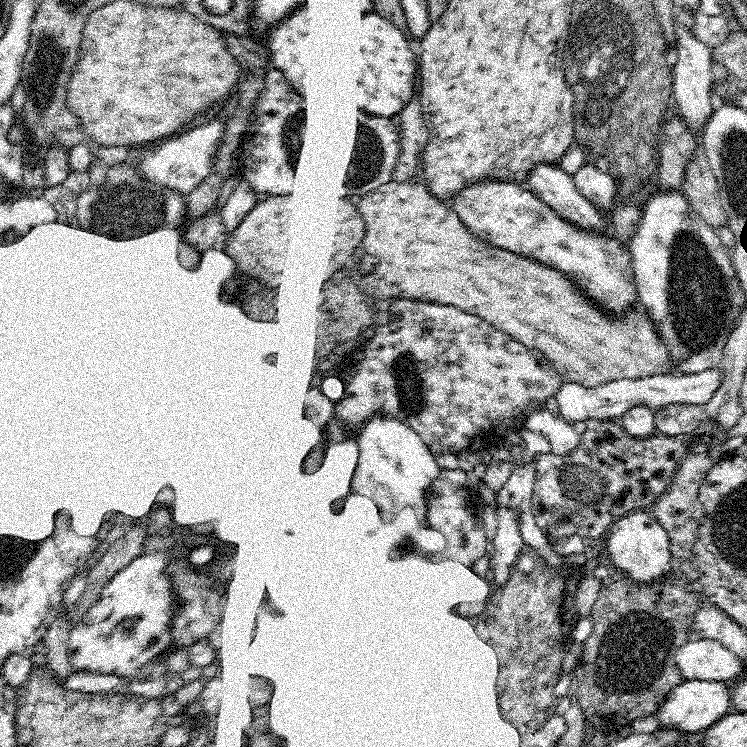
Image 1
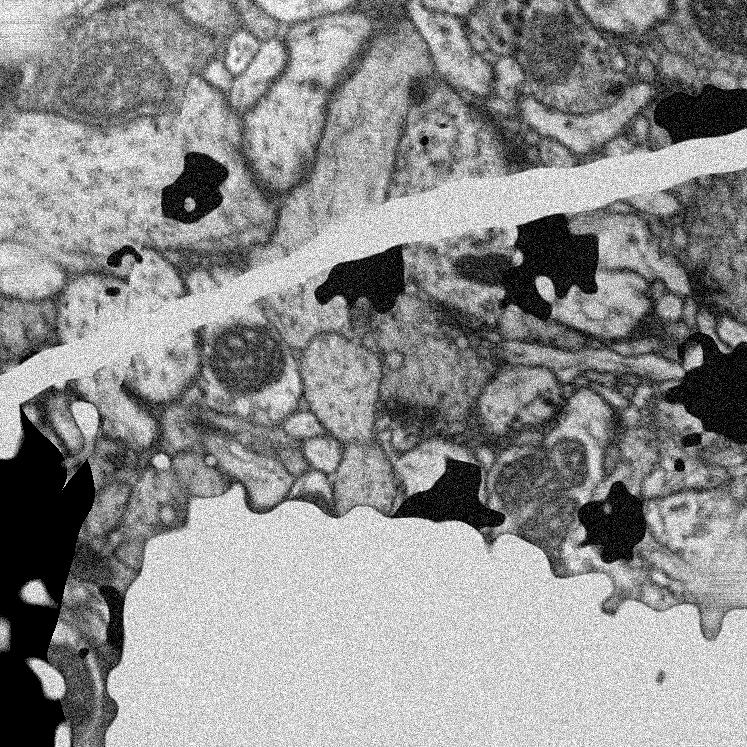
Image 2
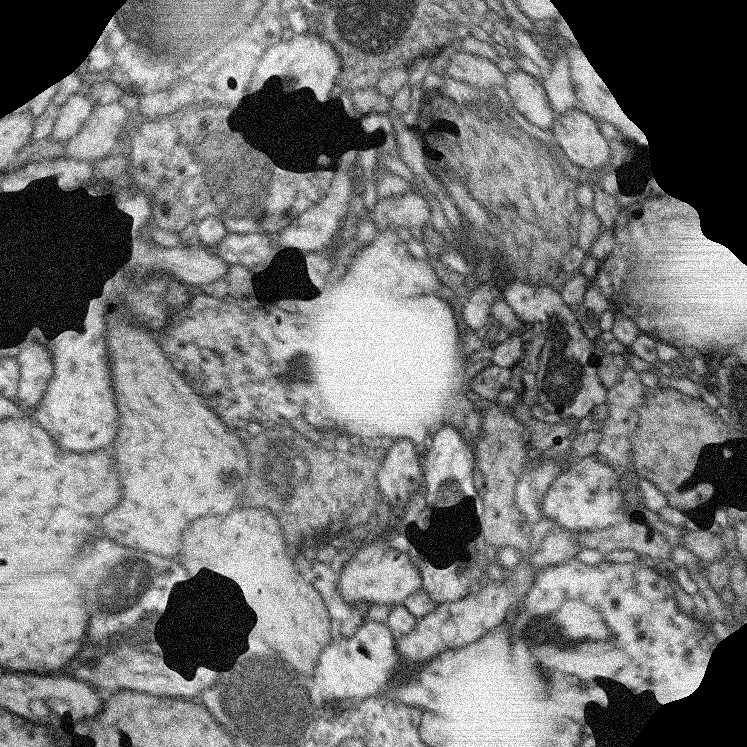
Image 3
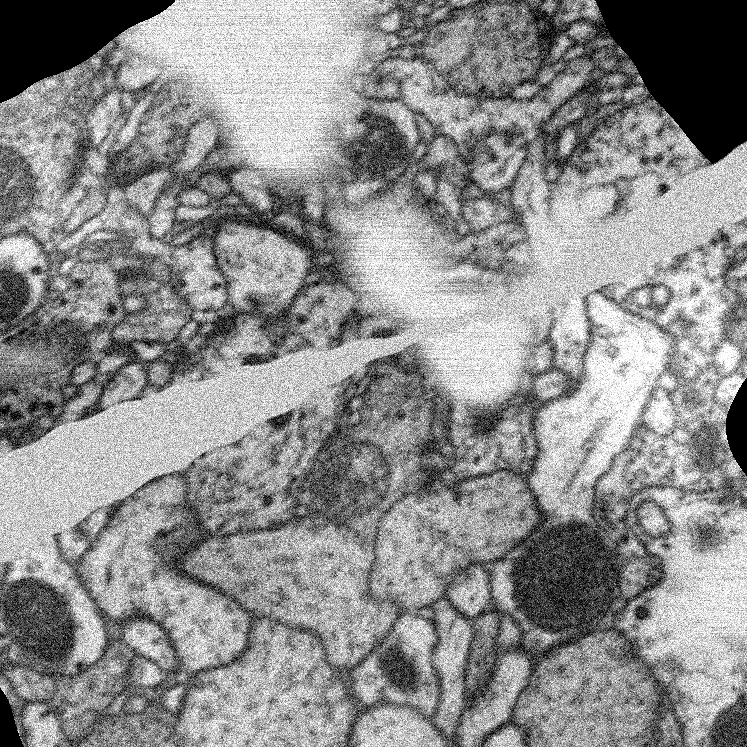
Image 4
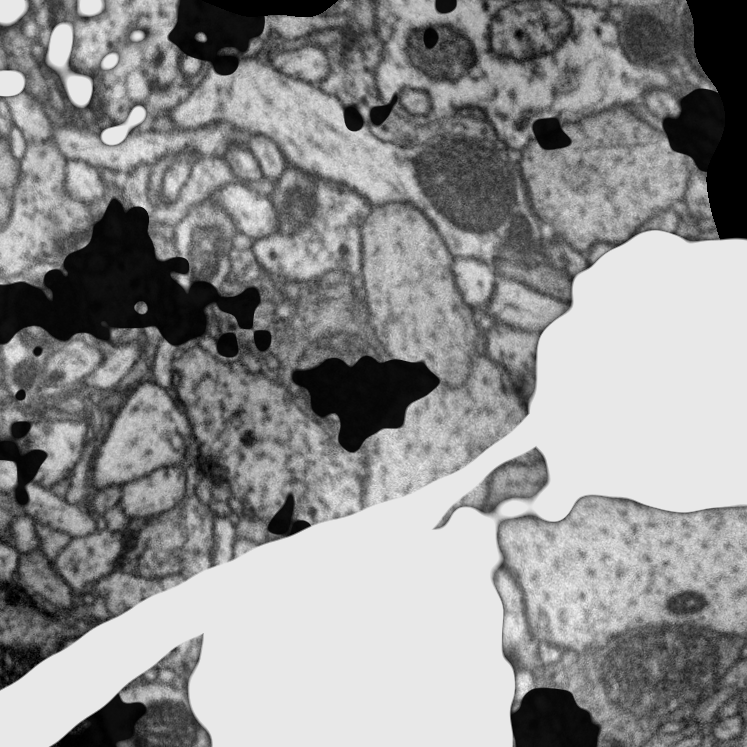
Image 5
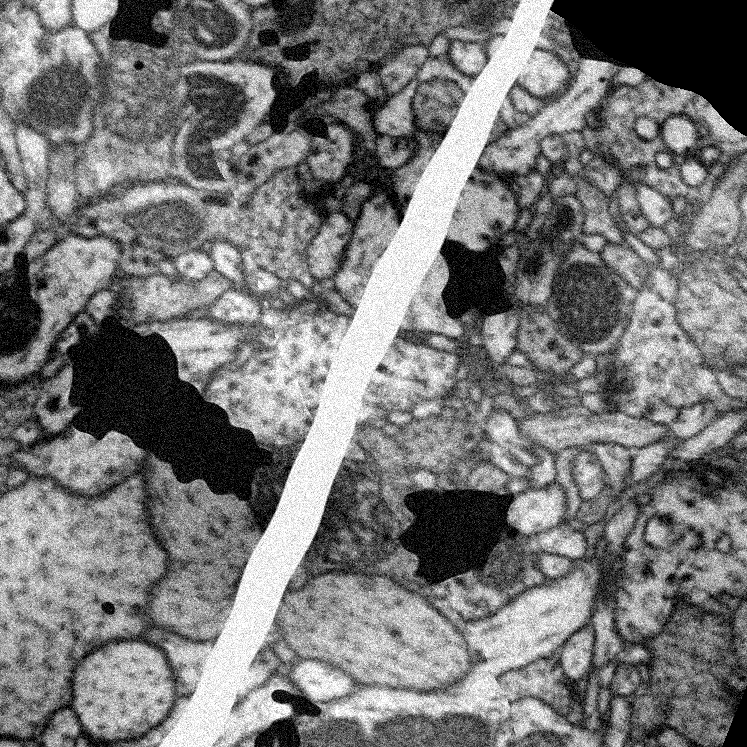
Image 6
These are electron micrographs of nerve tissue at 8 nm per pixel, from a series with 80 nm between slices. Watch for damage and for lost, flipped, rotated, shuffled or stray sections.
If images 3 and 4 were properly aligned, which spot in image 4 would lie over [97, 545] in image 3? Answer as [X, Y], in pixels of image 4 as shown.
[349, 673]

